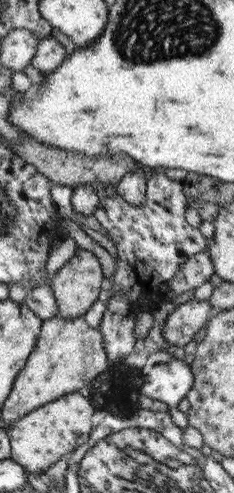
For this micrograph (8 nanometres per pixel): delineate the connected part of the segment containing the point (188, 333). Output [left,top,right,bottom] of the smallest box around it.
[160,300,214,347]

